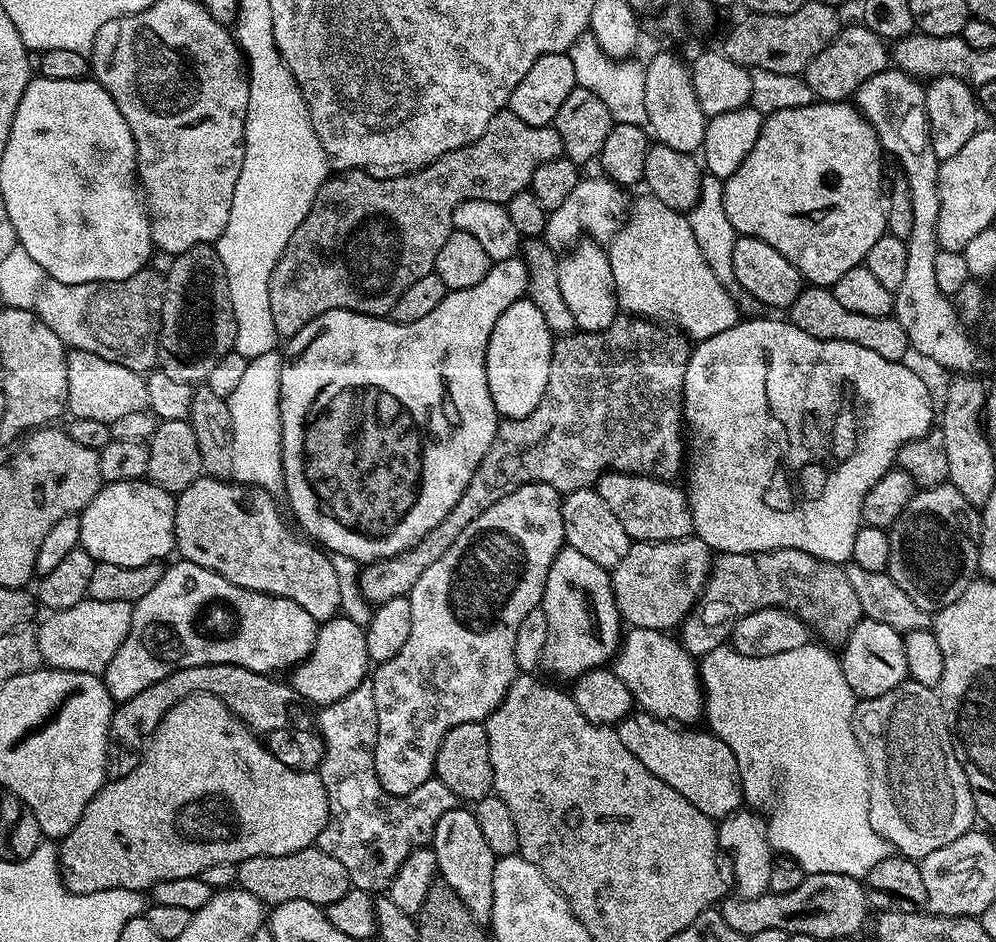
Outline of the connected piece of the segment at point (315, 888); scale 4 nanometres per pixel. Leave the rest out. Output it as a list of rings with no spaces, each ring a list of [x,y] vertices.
[[[318,846],[303,848],[294,854],[246,858],[236,865],[236,884],[254,894],[254,898],[258,898],[264,906],[299,900],[327,906],[338,902],[338,898],[342,898],[342,894],[346,894],[352,887],[346,866],[342,866],[342,862],[337,862],[335,858],[330,858],[330,854],[326,854]]]

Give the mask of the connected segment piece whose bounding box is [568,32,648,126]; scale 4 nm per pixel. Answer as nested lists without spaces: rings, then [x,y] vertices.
[[[590,32],[584,33],[574,41],[568,51],[570,62],[574,62],[574,78],[577,85],[602,98],[606,110],[610,110],[613,121],[617,124],[648,124],[645,105],[646,74],[645,65],[636,58],[613,60],[602,50]]]

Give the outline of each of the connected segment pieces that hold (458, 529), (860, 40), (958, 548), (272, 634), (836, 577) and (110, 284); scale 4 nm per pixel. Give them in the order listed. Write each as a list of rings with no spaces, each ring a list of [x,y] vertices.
[[[635,314],[617,315],[605,332],[574,331],[555,337],[550,358],[550,378],[542,402],[521,420],[501,419],[496,426],[494,442],[482,458],[474,478],[462,490],[462,498],[454,502],[454,510],[426,534],[410,550],[385,560],[374,560],[358,572],[358,583],[364,599],[375,606],[390,598],[407,596],[414,582],[454,546],[454,541],[474,518],[478,518],[494,502],[514,494],[523,484],[545,484],[567,494],[579,488],[591,488],[602,473],[633,472],[635,476],[652,476],[656,480],[675,481],[686,464],[686,440],[682,435],[684,422],[684,379],[690,351],[689,337],[660,322]]]
[[[853,22],[849,28],[848,25],[841,27],[830,46],[826,46],[826,50],[818,50],[818,54],[810,58],[802,75],[817,101],[844,102],[855,97],[866,78],[874,78],[874,74],[885,71],[889,64],[890,48],[884,39],[863,24]]]
[[[938,483],[932,488],[917,491],[912,501],[902,510],[902,514],[896,519],[891,528],[887,529],[890,538],[890,562],[887,574],[914,598],[914,606],[918,606],[923,612],[935,614],[940,609],[950,606],[967,590],[969,584],[978,576],[978,512],[977,509],[953,484]]]
[[[183,558],[177,559],[177,564],[168,564],[165,567],[162,578],[158,582],[158,586],[153,586],[147,594],[132,605],[132,617],[130,618],[129,633],[126,634],[125,641],[118,647],[117,653],[114,654],[102,673],[104,684],[108,688],[113,701],[119,702],[134,698],[134,694],[142,694],[142,690],[146,690],[146,686],[154,686],[154,682],[158,682],[162,678],[166,678],[166,674],[170,674],[174,670],[182,670],[190,666],[206,666],[207,664],[237,664],[251,672],[262,672],[265,674],[280,674],[283,668],[287,670],[295,669],[297,664],[301,664],[312,652],[312,647],[316,641],[318,631],[318,621],[310,618],[310,614],[306,614],[306,610],[302,610],[302,606],[298,606],[298,602],[290,602],[281,596],[267,596],[265,592],[255,592],[254,590],[246,590],[242,586],[234,586],[234,582],[230,582],[226,578],[222,578],[217,572],[206,570],[202,566],[198,566],[194,562]]]
[[[775,548],[769,552],[722,552],[711,561],[707,585],[680,625],[678,639],[690,655],[703,658],[718,646],[719,640],[716,639],[720,636],[720,624],[731,626],[746,614],[754,614],[754,610],[763,608],[786,608],[789,612],[795,612],[828,646],[842,646],[847,642],[854,626],[864,616],[858,597],[854,595],[850,581],[839,564],[793,548]]]
[[[145,270],[125,280],[99,280],[67,284],[51,278],[45,279],[36,295],[36,315],[58,334],[58,338],[69,349],[86,350],[98,354],[110,362],[118,362],[141,374],[155,369],[160,351],[160,311],[164,305],[164,276]]]

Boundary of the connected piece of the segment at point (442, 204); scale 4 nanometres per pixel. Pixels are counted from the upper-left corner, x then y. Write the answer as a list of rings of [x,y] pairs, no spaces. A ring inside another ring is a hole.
[[[502,110],[498,114],[494,114],[494,118],[490,118],[490,126],[486,126],[484,133],[474,142],[470,142],[458,150],[450,150],[446,154],[442,154],[432,163],[425,164],[423,168],[417,168],[407,174],[389,175],[392,176],[389,180],[379,180],[376,177],[379,175],[368,170],[340,170],[329,175],[318,190],[306,218],[300,223],[298,230],[294,230],[286,250],[280,255],[280,260],[272,271],[272,277],[270,278],[270,314],[274,314],[277,337],[287,338],[298,334],[298,330],[302,330],[302,326],[306,326],[314,318],[318,318],[330,310],[345,308],[351,312],[360,312],[364,316],[387,317],[391,313],[394,302],[402,294],[402,290],[406,290],[406,286],[418,282],[418,278],[426,278],[426,274],[434,271],[438,250],[442,250],[446,238],[454,230],[452,215],[459,204],[467,200],[485,200],[486,202],[507,205],[508,200],[514,198],[514,194],[525,191],[531,185],[534,170],[538,170],[538,166],[542,166],[542,162],[557,160],[562,155],[563,150],[562,138],[558,138],[555,127],[539,128],[538,126],[530,126],[526,122],[522,122],[522,118],[518,118],[518,114],[514,114],[511,110]]]

